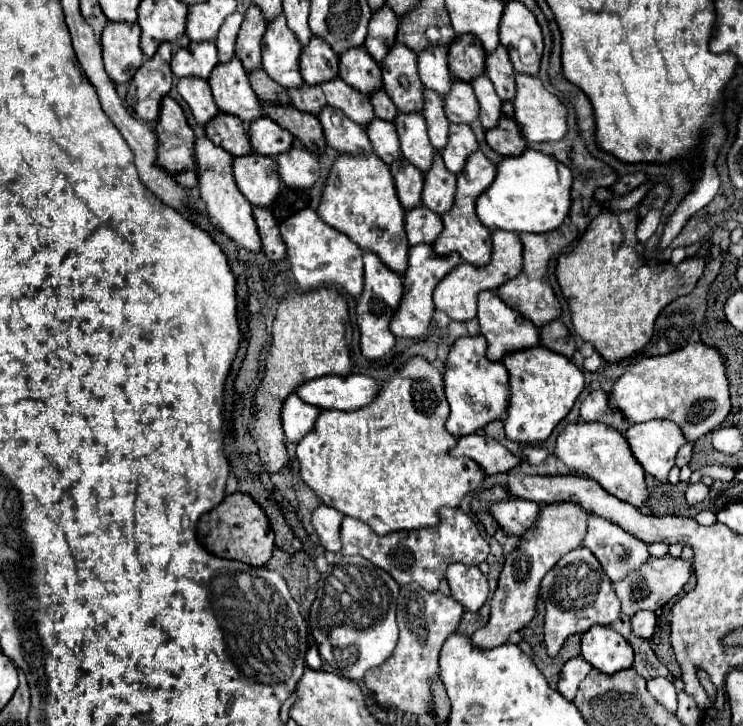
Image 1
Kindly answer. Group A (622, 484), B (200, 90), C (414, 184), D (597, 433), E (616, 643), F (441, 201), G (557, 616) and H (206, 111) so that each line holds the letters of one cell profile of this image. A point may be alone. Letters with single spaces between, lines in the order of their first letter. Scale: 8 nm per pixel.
A D
B H
C
E
F
G

